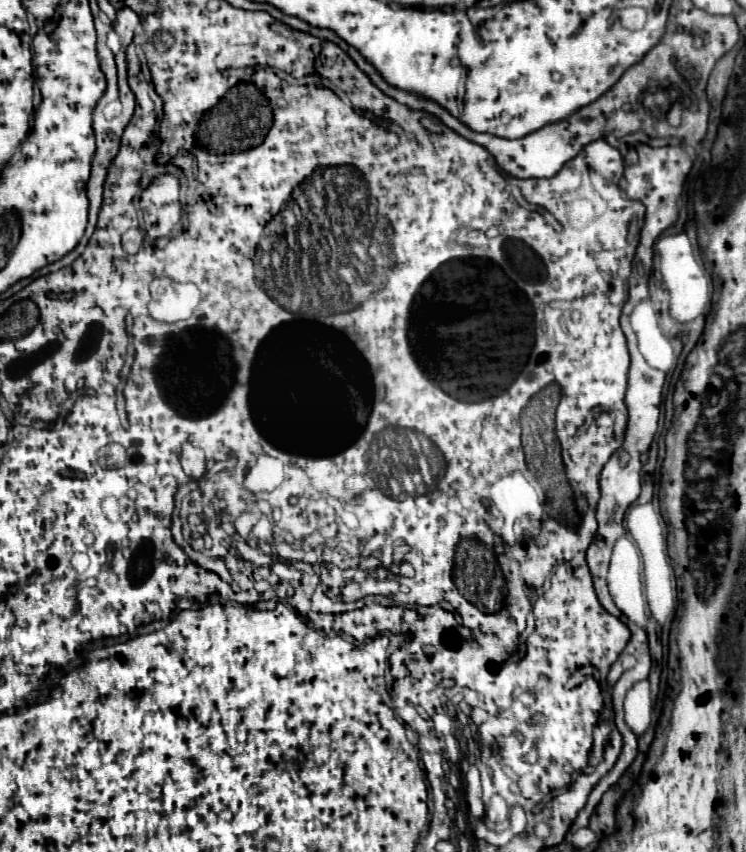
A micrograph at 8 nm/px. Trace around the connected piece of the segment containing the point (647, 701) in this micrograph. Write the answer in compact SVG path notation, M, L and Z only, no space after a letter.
M649 681L635 683L625 695L625 725L635 733L641 735L649 727L651 721L651 691Z

